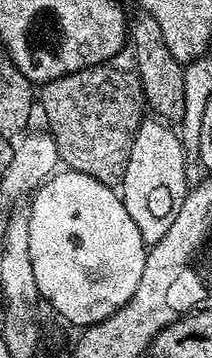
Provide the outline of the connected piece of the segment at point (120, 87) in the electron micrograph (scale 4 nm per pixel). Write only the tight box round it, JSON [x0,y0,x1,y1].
[38,46,146,188]

